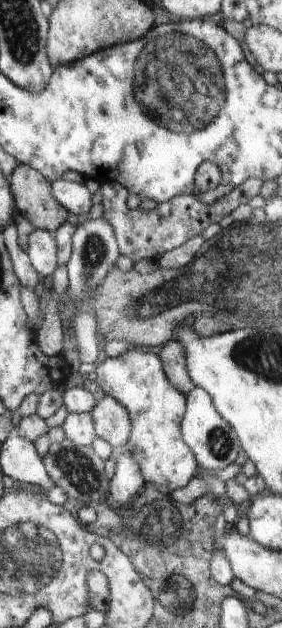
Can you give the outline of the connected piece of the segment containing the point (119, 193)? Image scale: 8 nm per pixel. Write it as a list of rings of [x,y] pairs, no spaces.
[[[246,179],[244,183],[233,188],[228,195],[212,204],[204,204],[196,194],[184,193],[173,199],[160,203],[152,210],[131,208],[127,204],[128,190],[117,182],[104,183],[102,186],[103,217],[113,226],[119,253],[130,258],[134,263],[139,260],[154,260],[157,262],[165,252],[184,244],[188,239],[201,235],[210,224],[220,222],[222,214],[230,214],[240,204],[246,204],[250,198],[260,194],[262,180]]]

